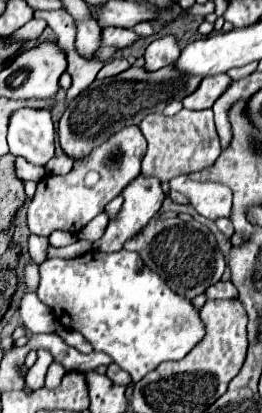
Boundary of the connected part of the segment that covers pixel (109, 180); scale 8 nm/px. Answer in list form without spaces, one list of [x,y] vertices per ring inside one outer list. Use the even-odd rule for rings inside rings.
[[[127,126],[125,130],[119,130],[117,134],[113,134],[113,138],[109,138],[105,144],[101,144],[99,148],[95,148],[87,158],[81,158],[75,162],[73,170],[65,176],[57,176],[57,174],[51,174],[51,176],[45,176],[39,180],[37,184],[37,190],[35,190],[35,196],[27,208],[27,224],[29,224],[29,230],[33,234],[39,234],[39,236],[49,236],[53,230],[67,230],[67,232],[73,232],[77,234],[83,226],[87,226],[97,214],[101,214],[105,210],[105,206],[121,194],[121,190],[131,182],[135,180],[139,174],[141,174],[141,160],[145,156],[145,138],[139,130],[139,126]]]

